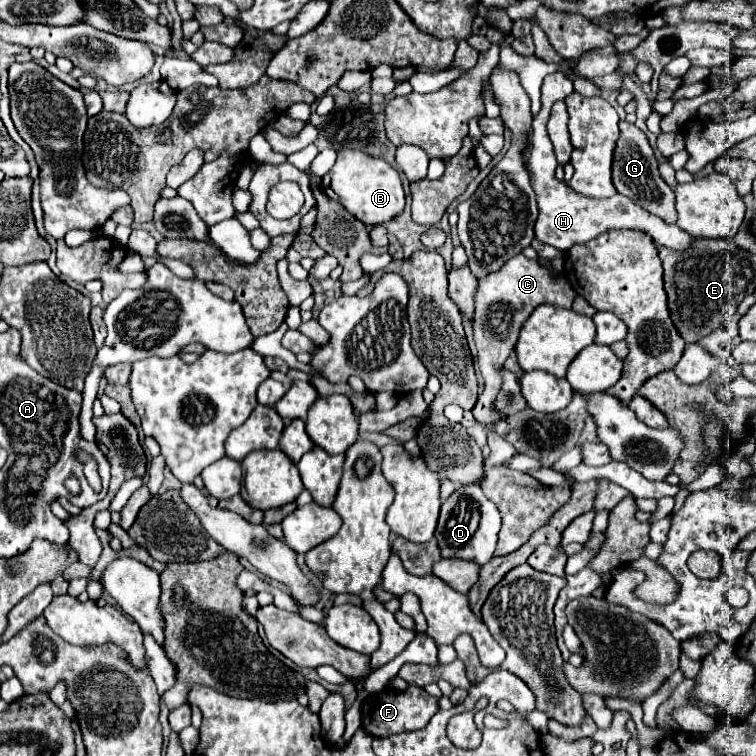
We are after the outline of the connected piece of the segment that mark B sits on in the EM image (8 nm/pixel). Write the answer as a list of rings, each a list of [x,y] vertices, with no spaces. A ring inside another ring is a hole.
[[[339,150],[333,168],[321,178],[321,188],[333,196],[365,226],[377,226],[393,220],[405,206],[405,194],[399,172],[383,158],[371,158],[357,150]]]

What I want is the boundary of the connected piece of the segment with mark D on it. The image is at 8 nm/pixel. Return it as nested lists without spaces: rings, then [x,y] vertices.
[[[461,486],[441,506],[435,538],[443,558],[461,558],[483,566],[493,558],[499,528],[501,528],[501,514],[497,506],[483,494],[483,490],[479,486]]]

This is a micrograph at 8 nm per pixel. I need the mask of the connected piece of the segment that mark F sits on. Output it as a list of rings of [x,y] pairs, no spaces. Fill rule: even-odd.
[[[409,686],[403,692],[395,692],[395,690],[387,688],[383,692],[377,692],[377,694],[365,698],[361,724],[373,736],[391,736],[391,734],[399,734],[399,732],[411,732],[411,730],[425,728],[435,712],[437,712],[437,698],[429,696],[423,688]]]

